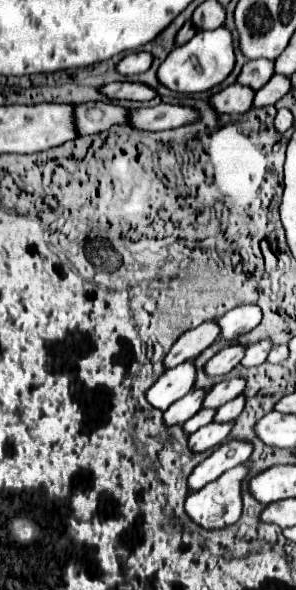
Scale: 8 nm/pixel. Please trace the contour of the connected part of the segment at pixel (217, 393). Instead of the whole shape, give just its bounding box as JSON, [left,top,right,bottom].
[204,378,246,408]

